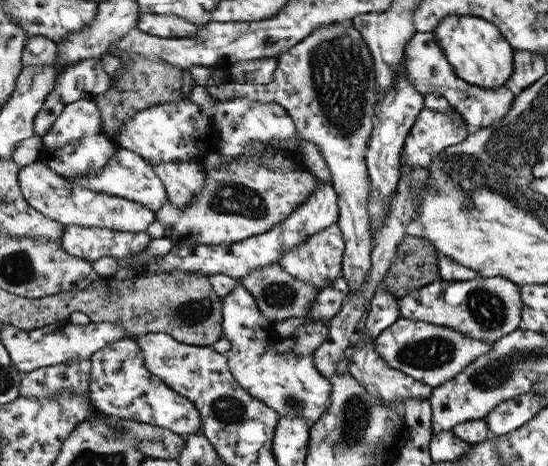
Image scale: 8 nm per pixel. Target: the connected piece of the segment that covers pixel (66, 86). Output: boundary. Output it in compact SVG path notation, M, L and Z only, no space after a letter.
M88 58L78 62L76 66L64 70L64 74L58 78L56 90L50 94L49 100L45 103L44 109L36 118L35 133L40 137L46 137L52 128L56 125L56 121L67 110L67 106L82 100L97 101L100 95L110 90L112 87L112 77L104 70L102 58Z

